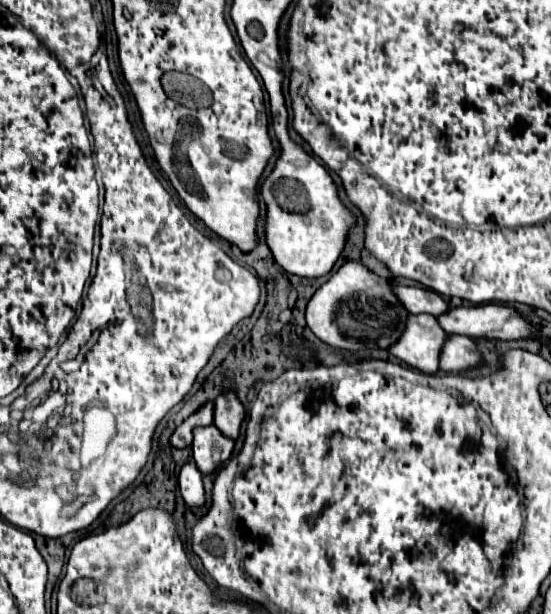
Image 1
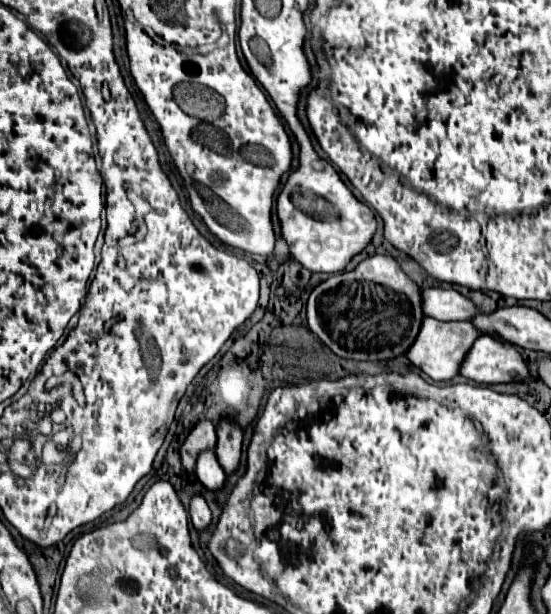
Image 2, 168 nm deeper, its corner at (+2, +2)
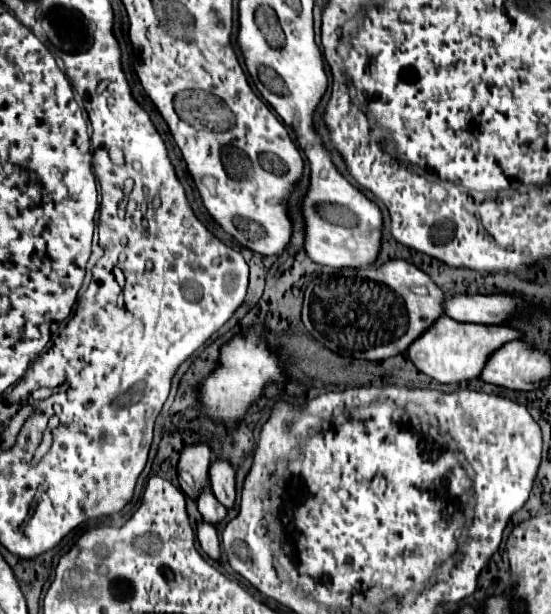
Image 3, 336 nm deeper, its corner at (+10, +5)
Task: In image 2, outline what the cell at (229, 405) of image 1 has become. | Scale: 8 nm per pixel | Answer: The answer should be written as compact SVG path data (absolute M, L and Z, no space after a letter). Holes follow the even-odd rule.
M222 420L218 426L216 456L222 470L226 472L226 478L238 470L240 454L242 454L242 430L238 428L238 424L230 420Z

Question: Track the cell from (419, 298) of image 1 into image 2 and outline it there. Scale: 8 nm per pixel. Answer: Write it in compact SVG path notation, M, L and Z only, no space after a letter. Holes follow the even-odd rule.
M454 288L422 290L422 306L424 314L436 320L472 320L480 314L480 308Z

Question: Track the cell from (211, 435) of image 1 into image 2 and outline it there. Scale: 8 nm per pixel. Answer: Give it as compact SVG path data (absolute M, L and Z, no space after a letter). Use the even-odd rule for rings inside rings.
M206 450L206 452L202 452L202 458L198 458L196 478L204 484L206 490L218 492L218 490L224 488L226 476L222 472L222 466L218 464L218 458L216 458L214 450Z

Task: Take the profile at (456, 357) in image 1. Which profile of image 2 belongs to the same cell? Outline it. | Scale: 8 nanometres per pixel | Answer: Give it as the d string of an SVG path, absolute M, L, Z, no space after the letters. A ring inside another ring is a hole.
M486 334L480 336L466 354L460 374L480 384L508 384L524 382L530 370L516 346Z

